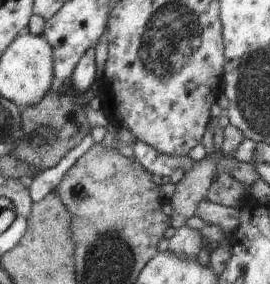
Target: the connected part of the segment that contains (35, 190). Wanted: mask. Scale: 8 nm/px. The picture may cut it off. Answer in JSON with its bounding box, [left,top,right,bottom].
[28,133,94,204]

